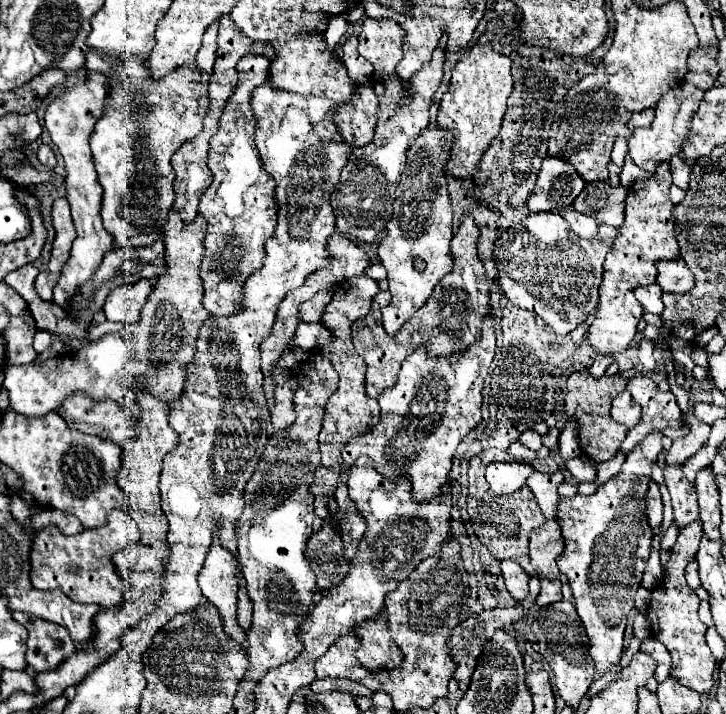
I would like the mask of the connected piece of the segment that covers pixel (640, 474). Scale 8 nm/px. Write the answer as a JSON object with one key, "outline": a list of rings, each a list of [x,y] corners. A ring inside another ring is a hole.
{"outline":[[[654,430],[626,456],[622,470],[596,488],[590,496],[576,494],[558,504],[558,524],[566,550],[558,558],[558,568],[568,576],[574,594],[574,606],[590,638],[588,654],[598,674],[616,670],[620,680],[620,658],[624,648],[624,628],[628,612],[634,606],[634,594],[642,582],[642,572],[652,548],[650,524],[644,512],[644,490],[652,478],[652,464],[662,450],[664,434]]]}

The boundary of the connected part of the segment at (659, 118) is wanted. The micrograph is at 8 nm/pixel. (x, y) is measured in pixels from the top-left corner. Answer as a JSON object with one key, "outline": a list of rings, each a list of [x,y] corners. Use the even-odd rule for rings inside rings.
{"outline":[[[680,84],[680,86],[672,88],[672,92],[664,94],[664,100],[660,100],[660,104],[656,104],[656,118],[654,118],[652,126],[636,128],[632,132],[632,136],[628,138],[628,154],[632,156],[632,160],[638,168],[654,172],[660,162],[668,162],[668,158],[672,158],[674,154],[680,154],[682,142],[690,134],[690,120],[692,120],[696,108],[700,106],[702,96],[704,96],[704,92],[700,92],[698,88],[692,88],[690,84]]]}

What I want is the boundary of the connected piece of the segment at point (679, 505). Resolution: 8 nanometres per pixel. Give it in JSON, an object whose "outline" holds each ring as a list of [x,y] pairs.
{"outline":[[[666,468],[664,470],[664,484],[672,498],[674,510],[674,524],[682,530],[690,522],[698,518],[698,504],[696,504],[696,488],[684,478],[680,468]]]}

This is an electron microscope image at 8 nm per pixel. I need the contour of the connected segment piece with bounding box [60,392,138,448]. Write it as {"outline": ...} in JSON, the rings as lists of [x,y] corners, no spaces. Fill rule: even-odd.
{"outline":[[[80,392],[76,396],[68,396],[68,402],[64,402],[60,416],[64,416],[68,426],[72,426],[74,430],[102,436],[104,440],[110,440],[120,448],[124,448],[128,440],[134,440],[138,436],[136,418],[132,418],[132,414],[128,414],[120,404],[96,404]]]}

